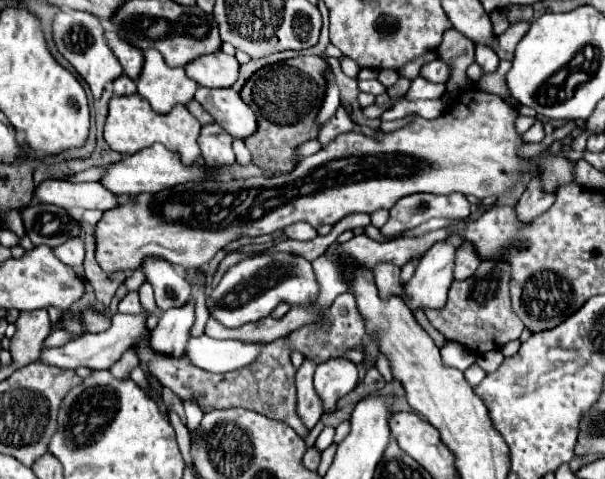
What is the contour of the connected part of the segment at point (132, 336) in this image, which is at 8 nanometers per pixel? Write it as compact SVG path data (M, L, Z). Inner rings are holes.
M143 309L143 313L137 315L127 315L127 313L117 313L115 319L111 319L111 327L107 331L101 333L85 333L73 341L69 341L63 347L55 347L55 349L43 349L41 353L41 361L43 363L51 363L57 365L61 369L77 369L77 367L89 367L89 369L109 369L113 363L119 361L119 357L135 347L147 333L147 317L149 313Z

